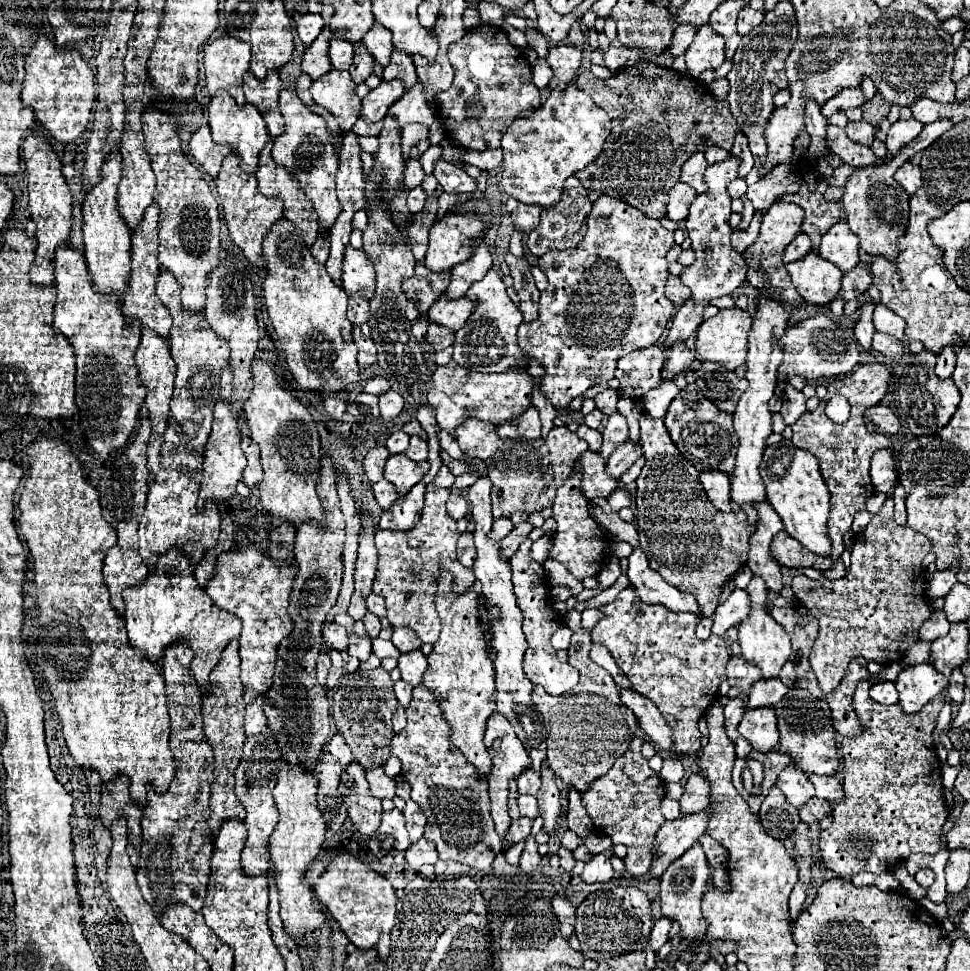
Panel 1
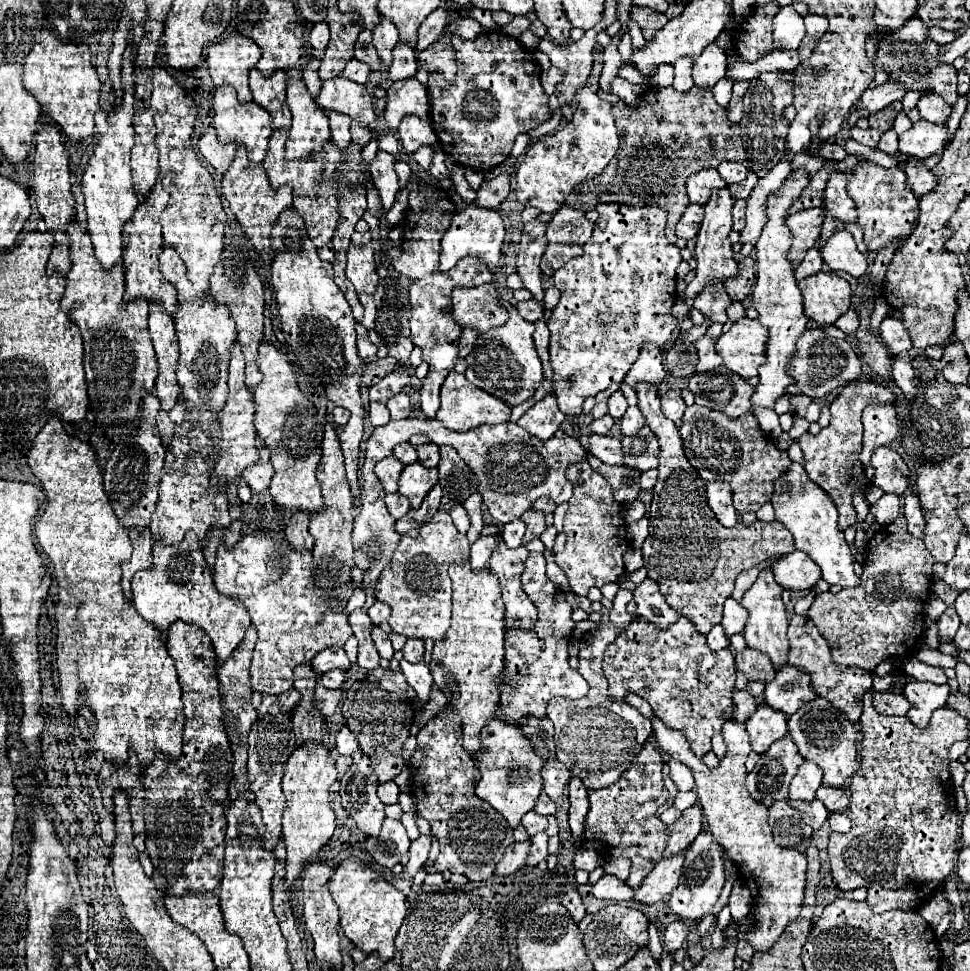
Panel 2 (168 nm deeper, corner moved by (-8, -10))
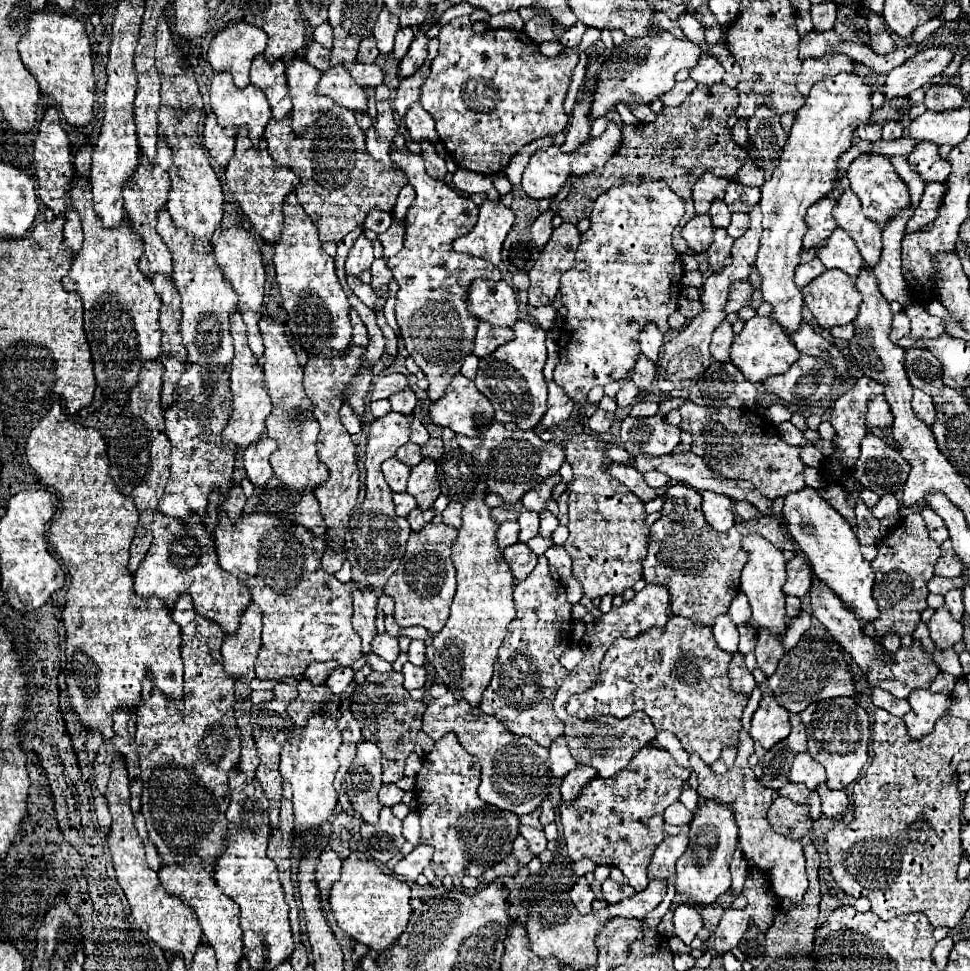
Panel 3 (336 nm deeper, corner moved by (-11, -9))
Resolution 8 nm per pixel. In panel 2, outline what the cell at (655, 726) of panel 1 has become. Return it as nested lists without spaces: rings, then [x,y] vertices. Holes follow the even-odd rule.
[[[658,716],[652,718],[652,734],[666,758],[674,758],[692,770],[696,794],[708,818],[710,832],[716,838],[716,842],[724,848],[726,856],[738,866],[740,880],[752,892],[750,928],[742,930],[742,922],[738,922],[736,938],[750,942],[754,952],[768,952],[780,938],[786,924],[796,920],[800,912],[804,900],[806,856],[794,848],[780,848],[778,844],[774,844],[768,826],[768,808],[752,800],[744,786],[744,778],[748,774],[744,762],[748,752],[752,750],[746,728],[734,720],[728,720],[722,726],[722,736],[726,740],[730,754],[726,754],[716,768],[708,768],[706,764],[702,764],[702,760],[698,760],[686,744],[686,738],[678,730],[668,728],[662,720],[658,720]]]

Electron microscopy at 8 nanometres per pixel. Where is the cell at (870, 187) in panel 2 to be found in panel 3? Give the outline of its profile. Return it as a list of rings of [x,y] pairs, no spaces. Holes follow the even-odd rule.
[[[861,155],[857,157],[849,169],[847,169],[847,179],[851,181],[851,191],[861,199],[863,203],[863,213],[875,221],[875,223],[887,223],[897,211],[907,209],[911,205],[909,201],[909,191],[903,179],[897,175],[895,167],[889,163],[885,155]]]

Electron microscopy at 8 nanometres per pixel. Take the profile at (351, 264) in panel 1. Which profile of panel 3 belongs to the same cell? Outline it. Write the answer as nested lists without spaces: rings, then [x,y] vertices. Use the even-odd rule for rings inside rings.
[[[359,235],[347,255],[345,271],[349,275],[359,277],[363,283],[371,283],[371,273],[369,273],[371,263],[373,263],[373,245],[365,235]]]

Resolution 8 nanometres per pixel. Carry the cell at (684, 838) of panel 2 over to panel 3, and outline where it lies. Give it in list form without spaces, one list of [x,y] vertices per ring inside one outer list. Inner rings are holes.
[[[687,825],[681,827],[681,835],[677,837],[665,837],[665,841],[655,849],[653,859],[647,867],[649,879],[669,879],[675,875],[675,863],[685,853],[685,847],[689,843],[687,839]]]

